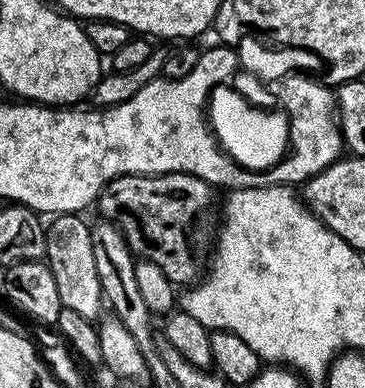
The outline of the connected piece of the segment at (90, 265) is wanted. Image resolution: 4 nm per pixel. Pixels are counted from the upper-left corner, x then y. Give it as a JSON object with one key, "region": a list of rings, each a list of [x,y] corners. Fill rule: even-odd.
{"region":[[[60,214],[50,219],[46,231],[45,261],[53,272],[53,280],[57,280],[57,292],[61,296],[63,309],[77,312],[77,316],[98,319],[104,313],[105,299],[101,280],[97,280],[97,263],[93,257],[93,236],[89,222],[79,214]]]}

